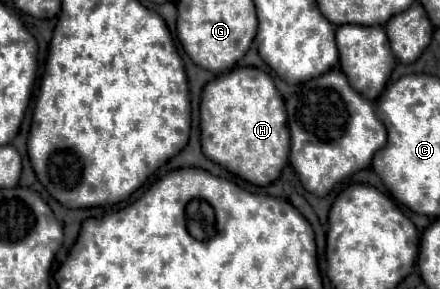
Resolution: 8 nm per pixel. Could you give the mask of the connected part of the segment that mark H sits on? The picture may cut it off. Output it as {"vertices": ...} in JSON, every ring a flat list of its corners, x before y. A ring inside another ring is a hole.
{"vertices":[[237,67,209,81,201,93,201,147,223,169,245,181,267,187,283,171,289,157,289,127,273,77,257,67]]}

